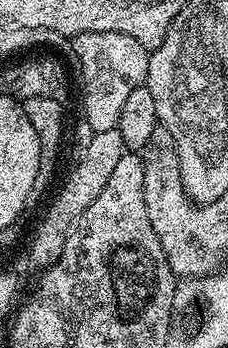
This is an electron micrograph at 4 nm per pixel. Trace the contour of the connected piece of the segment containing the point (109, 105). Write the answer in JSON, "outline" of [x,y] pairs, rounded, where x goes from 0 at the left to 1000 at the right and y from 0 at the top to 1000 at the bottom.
{"outline":[[[368,92],[316,112],[316,132],[360,198],[351,279],[368,287],[368,316],[355,336],[408,379],[513,374],[526,319],[579,253],[636,239],[662,147],[640,144],[614,115],[544,103],[544,92]]]}

